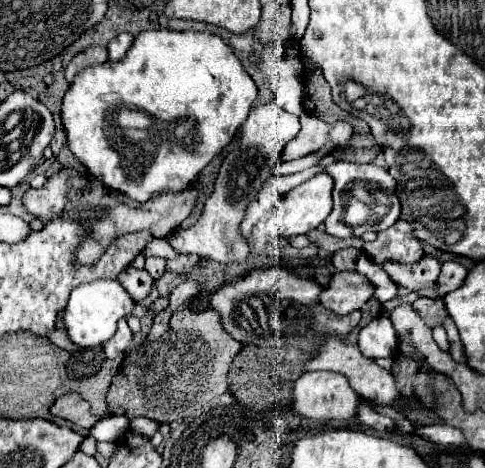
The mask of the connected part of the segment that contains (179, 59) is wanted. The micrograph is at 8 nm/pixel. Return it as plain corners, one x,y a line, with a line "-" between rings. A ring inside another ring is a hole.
170,29
142,31
142,33
136,35
134,43
130,45
126,57
120,63
110,63
108,61
108,63
102,63
102,65
92,65
90,69
84,69
74,79
74,85
70,85
68,93
62,99
62,123
64,123
66,139
68,139
68,145
70,145
72,153
86,165
86,169
88,169
90,175
98,177
106,187
112,187
112,189
118,189
118,191
126,193
134,201
148,201
148,199
152,199
158,193
182,191
182,187
186,187
190,181
194,181
198,177
198,173
232,141
232,137
236,135
238,127
246,121
248,111
250,111
256,95
258,95
258,89
256,89
252,77
244,71
242,63
238,61
238,57
232,51
232,47
226,45
218,35
212,35
212,33
196,33
196,31
170,31
-
122,109
132,109
134,111
132,115
142,113
146,117
142,125
140,125
140,119
138,119
136,125
130,123
130,127
138,129
138,141
124,141
124,113
120,113

